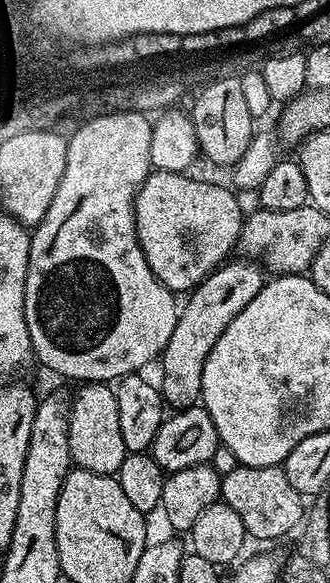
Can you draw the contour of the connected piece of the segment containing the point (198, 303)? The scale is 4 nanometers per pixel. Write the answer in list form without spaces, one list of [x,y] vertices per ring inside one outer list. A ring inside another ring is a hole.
[[[232,258],[214,269],[198,287],[187,293],[185,300],[188,301],[185,304],[183,301],[179,309],[174,334],[170,334],[170,342],[166,342],[158,360],[158,387],[169,409],[190,408],[200,400],[202,366],[206,366],[206,358],[210,350],[214,350],[214,342],[222,338],[222,330],[226,330],[226,326],[238,318],[238,314],[254,299],[254,294],[262,290],[265,282],[265,269],[257,261]]]

